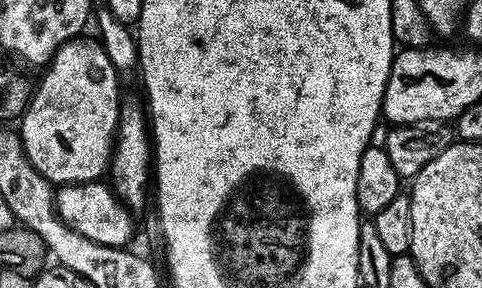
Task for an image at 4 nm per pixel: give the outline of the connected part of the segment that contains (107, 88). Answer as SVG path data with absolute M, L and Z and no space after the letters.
M76 38L66 40L55 51L46 65L47 73L40 78L34 89L27 110L21 117L21 135L25 154L29 162L53 186L65 184L90 184L98 181L99 176L111 167L111 150L115 147L115 131L119 125L119 80L120 73L115 71L109 54L105 54L98 39L83 40Z

